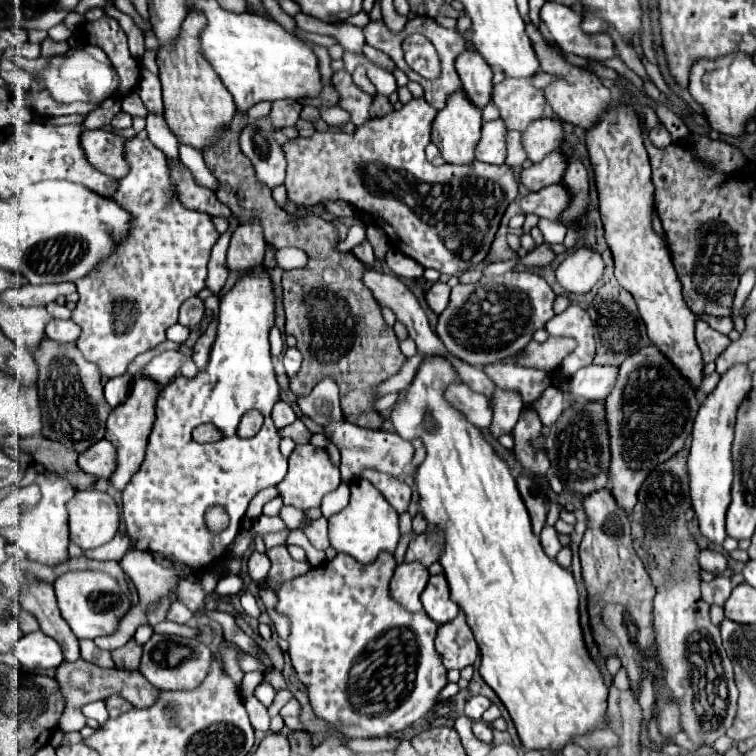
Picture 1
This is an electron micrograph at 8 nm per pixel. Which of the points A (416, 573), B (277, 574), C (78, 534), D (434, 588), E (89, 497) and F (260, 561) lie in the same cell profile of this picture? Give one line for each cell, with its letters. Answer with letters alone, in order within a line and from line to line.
A
B
C E
D
F

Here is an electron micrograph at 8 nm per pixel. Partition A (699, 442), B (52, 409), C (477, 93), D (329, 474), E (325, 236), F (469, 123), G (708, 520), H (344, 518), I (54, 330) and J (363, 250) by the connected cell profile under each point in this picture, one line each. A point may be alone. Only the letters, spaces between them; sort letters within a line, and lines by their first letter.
A G
B
C
D
E
F
H
I
J

